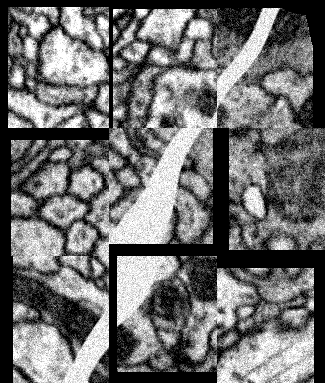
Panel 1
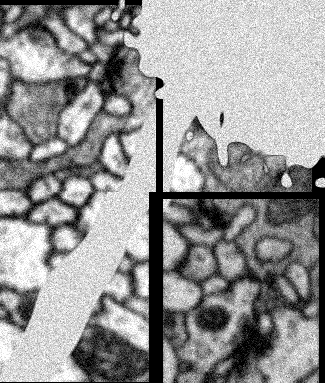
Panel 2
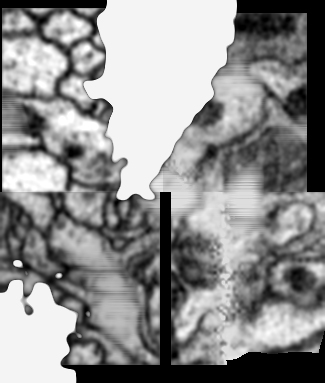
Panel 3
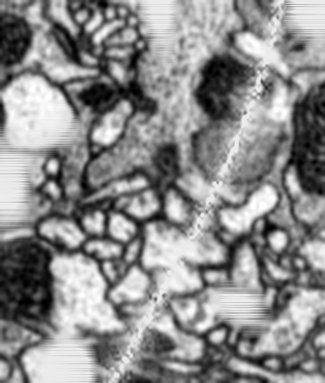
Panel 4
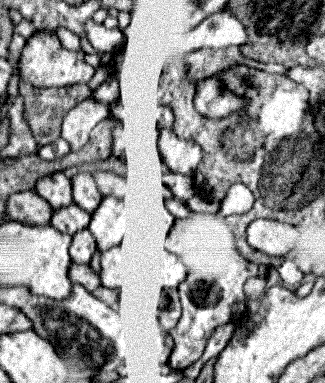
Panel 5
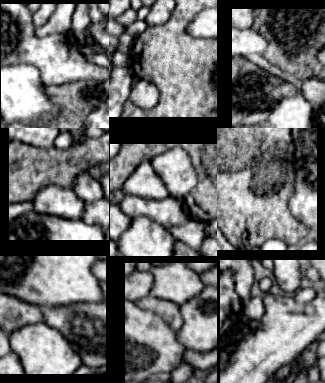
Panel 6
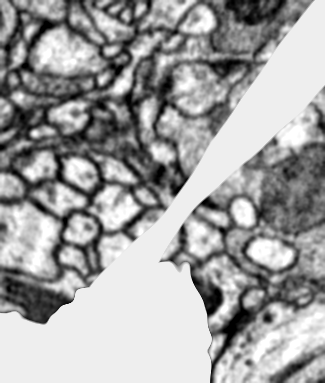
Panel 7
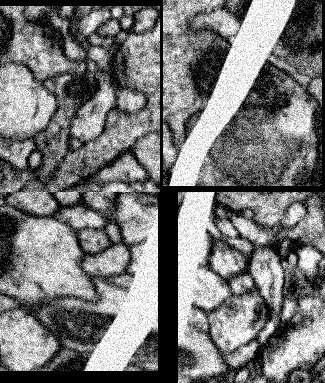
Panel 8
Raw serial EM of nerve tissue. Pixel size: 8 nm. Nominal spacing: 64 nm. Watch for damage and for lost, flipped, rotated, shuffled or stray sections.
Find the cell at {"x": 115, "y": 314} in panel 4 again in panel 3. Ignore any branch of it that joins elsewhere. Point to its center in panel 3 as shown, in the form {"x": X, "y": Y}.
{"x": 19, "y": 66}

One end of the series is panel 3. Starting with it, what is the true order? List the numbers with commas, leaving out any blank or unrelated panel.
3, 1, 7, 5, 2, 6, 8, 4

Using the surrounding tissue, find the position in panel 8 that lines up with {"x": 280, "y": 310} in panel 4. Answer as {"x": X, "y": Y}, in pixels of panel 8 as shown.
{"x": 303, "y": 322}

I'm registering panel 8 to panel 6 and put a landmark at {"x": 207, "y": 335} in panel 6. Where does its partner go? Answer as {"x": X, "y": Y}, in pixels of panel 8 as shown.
{"x": 230, "y": 339}

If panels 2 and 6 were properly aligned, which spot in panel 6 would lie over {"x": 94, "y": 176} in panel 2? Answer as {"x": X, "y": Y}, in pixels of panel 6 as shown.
{"x": 120, "y": 196}

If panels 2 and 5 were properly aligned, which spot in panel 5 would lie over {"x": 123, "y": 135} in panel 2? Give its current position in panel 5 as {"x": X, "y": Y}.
{"x": 165, "y": 141}

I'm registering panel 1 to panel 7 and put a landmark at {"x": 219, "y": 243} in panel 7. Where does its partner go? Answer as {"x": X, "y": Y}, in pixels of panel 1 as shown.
{"x": 234, "y": 236}

